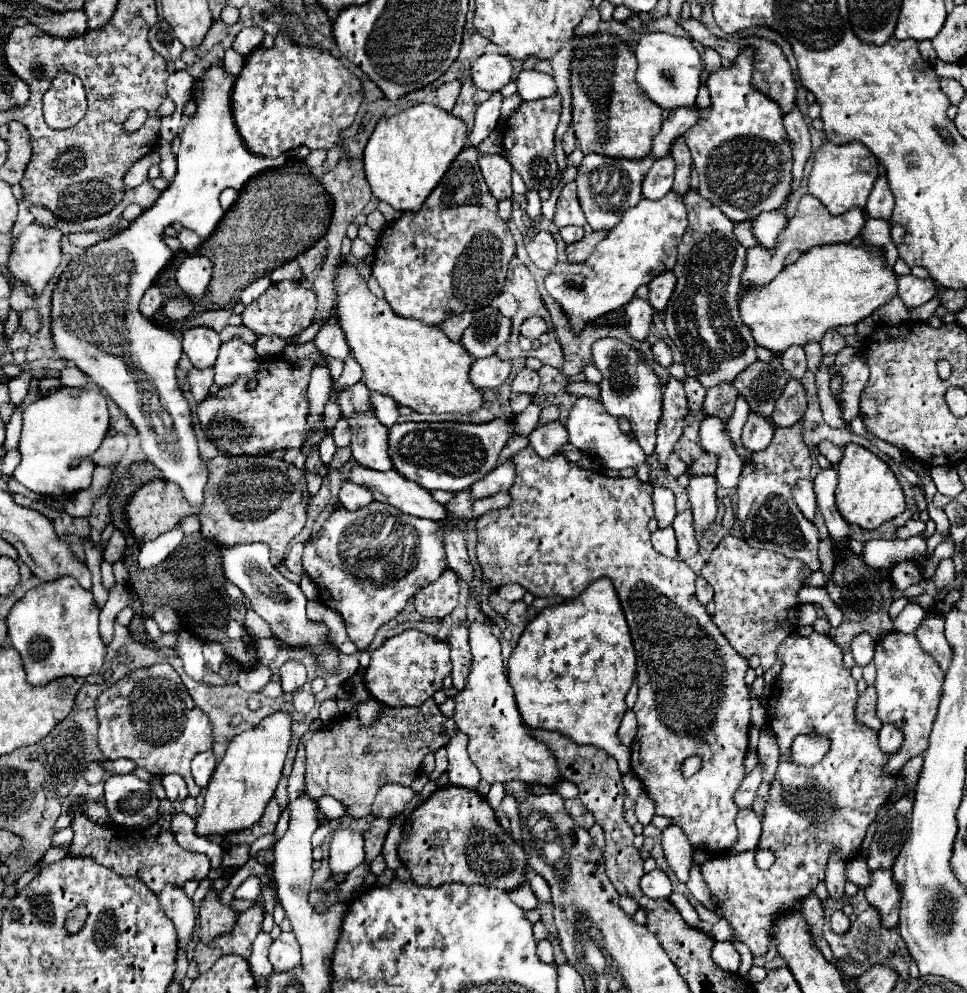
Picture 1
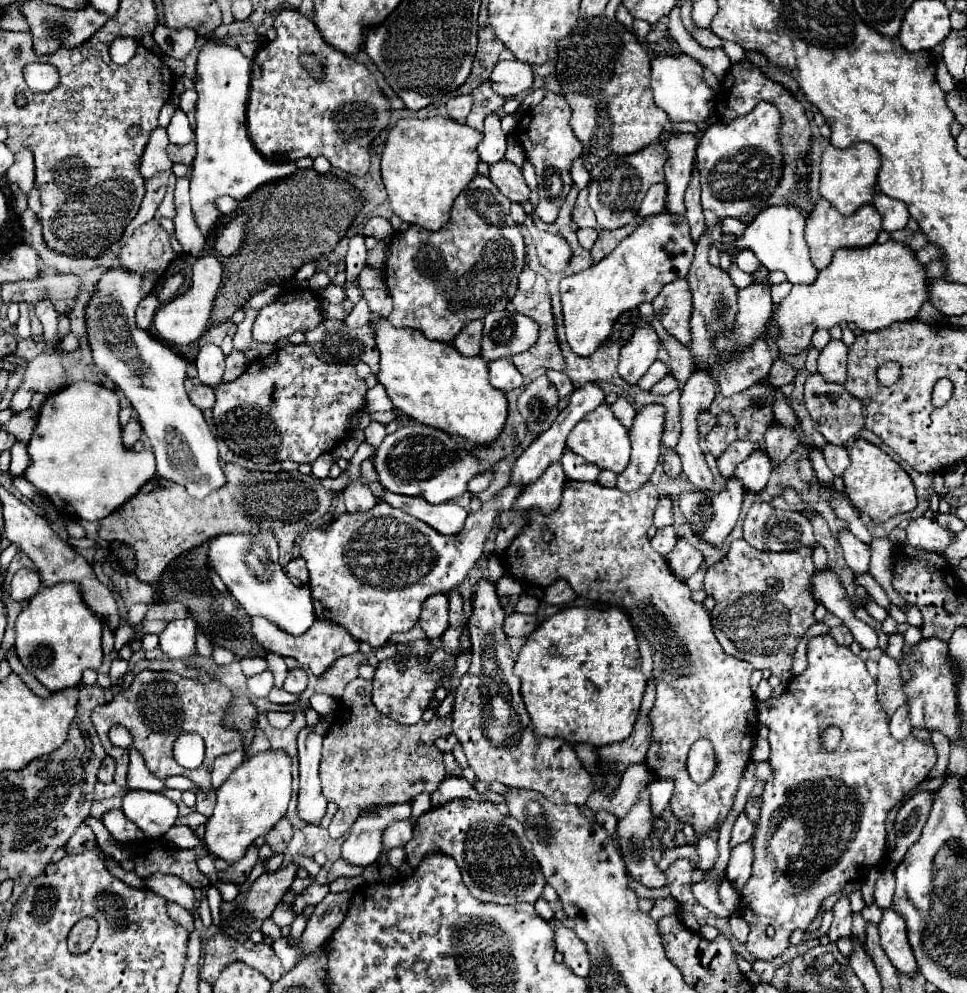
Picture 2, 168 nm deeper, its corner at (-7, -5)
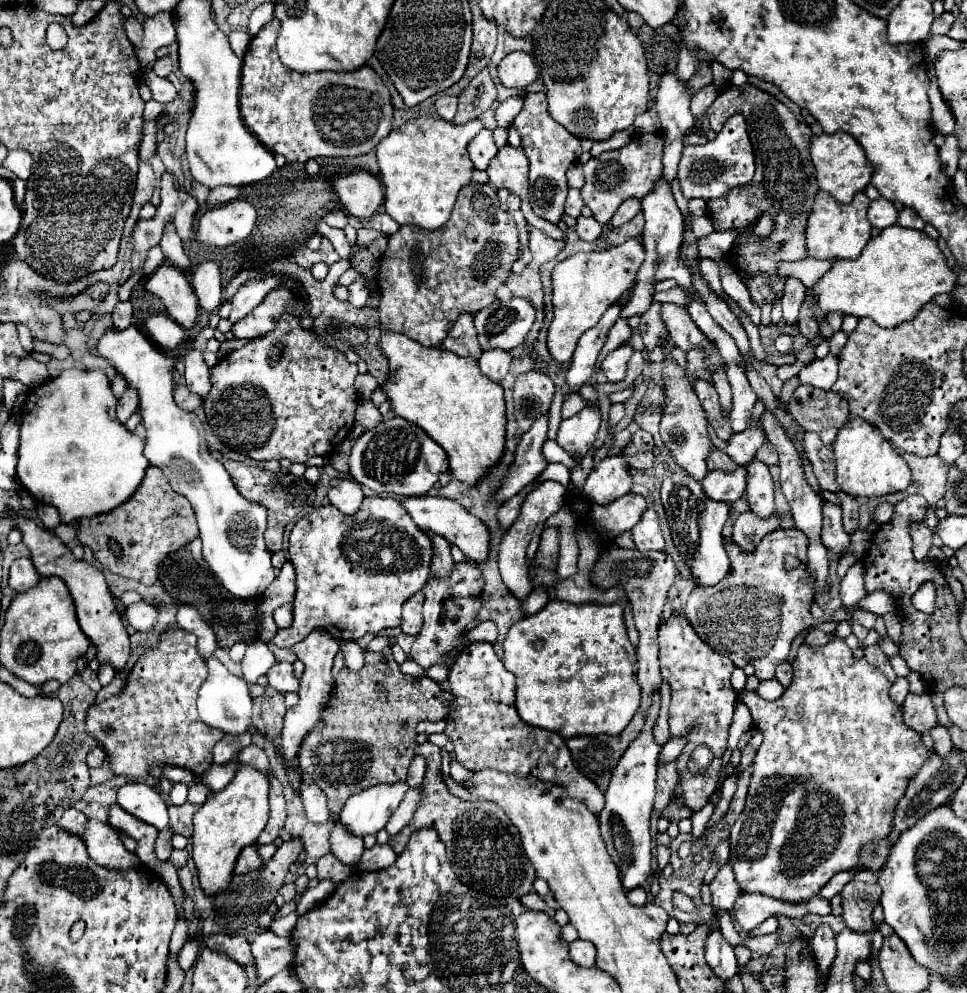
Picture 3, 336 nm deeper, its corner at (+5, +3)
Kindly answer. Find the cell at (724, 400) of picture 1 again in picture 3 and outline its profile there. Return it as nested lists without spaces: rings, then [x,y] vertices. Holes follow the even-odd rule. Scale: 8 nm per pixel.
[[[712,447],[712,449],[710,449],[706,465],[708,465],[708,471],[712,471],[712,469],[724,469],[724,471],[736,469],[736,463],[734,463],[724,451],[720,451],[718,447]]]

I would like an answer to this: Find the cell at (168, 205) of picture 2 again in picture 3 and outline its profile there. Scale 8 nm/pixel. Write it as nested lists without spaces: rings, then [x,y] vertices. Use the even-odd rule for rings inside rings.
[[[145,122],[143,124],[143,139],[140,145],[139,158],[143,161],[149,160],[156,147],[156,122]]]

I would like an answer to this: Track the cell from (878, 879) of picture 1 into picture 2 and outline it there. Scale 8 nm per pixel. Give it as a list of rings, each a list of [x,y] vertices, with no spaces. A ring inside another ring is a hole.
[[[884,909],[884,917],[878,929],[880,929],[880,939],[882,939],[880,941],[882,949],[886,951],[892,965],[898,969],[898,973],[914,977],[918,973],[918,965],[916,965],[912,947],[906,939],[904,919],[896,915],[894,909]]]

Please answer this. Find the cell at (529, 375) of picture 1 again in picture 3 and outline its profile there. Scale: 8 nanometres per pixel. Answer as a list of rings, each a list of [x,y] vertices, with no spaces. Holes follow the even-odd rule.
[[[534,369],[516,377],[514,417],[522,433],[526,433],[532,427],[536,417],[548,413],[552,397],[554,397],[554,383],[546,373]]]

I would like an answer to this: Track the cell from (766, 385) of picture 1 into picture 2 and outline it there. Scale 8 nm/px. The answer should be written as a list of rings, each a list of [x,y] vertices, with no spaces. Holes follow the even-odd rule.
[[[752,385],[744,393],[732,397],[724,397],[718,393],[710,413],[712,415],[730,413],[736,419],[738,439],[756,441],[756,443],[762,443],[764,433],[768,429],[764,421],[772,417],[772,409],[768,409],[768,393],[764,393],[764,385]]]

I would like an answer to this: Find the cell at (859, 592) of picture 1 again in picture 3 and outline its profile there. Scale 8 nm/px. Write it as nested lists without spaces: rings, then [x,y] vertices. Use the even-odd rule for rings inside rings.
[[[820,623],[820,625],[816,625],[816,627],[810,629],[810,633],[806,637],[806,643],[810,647],[826,645],[828,641],[834,639],[834,633],[836,633],[836,623]]]

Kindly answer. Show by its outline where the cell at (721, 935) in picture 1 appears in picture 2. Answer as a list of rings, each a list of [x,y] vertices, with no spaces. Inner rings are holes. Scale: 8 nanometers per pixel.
[[[738,911],[732,913],[732,917],[730,917],[730,929],[732,929],[732,935],[734,935],[740,943],[746,941],[746,937],[748,937],[748,923],[742,919],[742,915],[740,915]]]

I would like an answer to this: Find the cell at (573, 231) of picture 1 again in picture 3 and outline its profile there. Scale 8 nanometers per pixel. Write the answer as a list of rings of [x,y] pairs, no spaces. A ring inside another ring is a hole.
[[[578,217],[578,225],[576,225],[576,233],[580,239],[584,241],[596,241],[596,237],[600,237],[602,233],[602,225],[596,223],[596,219],[592,217]]]

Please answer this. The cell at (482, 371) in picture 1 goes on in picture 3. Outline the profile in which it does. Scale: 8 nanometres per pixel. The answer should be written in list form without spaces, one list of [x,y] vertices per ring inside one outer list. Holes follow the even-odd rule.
[[[492,349],[492,351],[484,351],[478,359],[480,371],[490,377],[492,381],[502,381],[506,377],[506,373],[510,371],[510,353],[502,351],[502,349]]]

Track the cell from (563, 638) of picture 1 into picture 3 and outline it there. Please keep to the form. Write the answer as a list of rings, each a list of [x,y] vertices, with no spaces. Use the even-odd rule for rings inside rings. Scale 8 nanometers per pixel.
[[[550,601],[540,613],[514,623],[504,639],[504,665],[516,675],[516,709],[524,723],[560,733],[564,739],[578,735],[618,735],[634,717],[640,703],[636,681],[636,649],[628,640],[624,609],[620,605],[574,605]],[[536,637],[544,639],[544,649],[534,649]]]

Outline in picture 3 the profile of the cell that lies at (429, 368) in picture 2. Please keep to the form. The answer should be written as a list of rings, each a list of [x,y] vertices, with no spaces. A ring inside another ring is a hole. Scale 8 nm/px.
[[[382,331],[378,347],[388,359],[390,373],[380,385],[388,401],[394,407],[394,413],[410,423],[422,427],[446,453],[450,461],[452,475],[468,485],[476,483],[502,455],[504,451],[504,429],[506,429],[506,409],[504,409],[504,391],[498,383],[484,377],[478,369],[478,361],[472,357],[458,357],[440,347],[424,347],[404,333]]]

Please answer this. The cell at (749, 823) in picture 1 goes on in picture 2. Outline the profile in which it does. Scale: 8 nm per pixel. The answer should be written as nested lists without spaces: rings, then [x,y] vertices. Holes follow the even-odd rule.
[[[738,845],[730,853],[730,863],[726,871],[726,879],[732,883],[732,887],[740,893],[742,887],[746,885],[750,877],[750,867],[752,867],[752,845]]]

